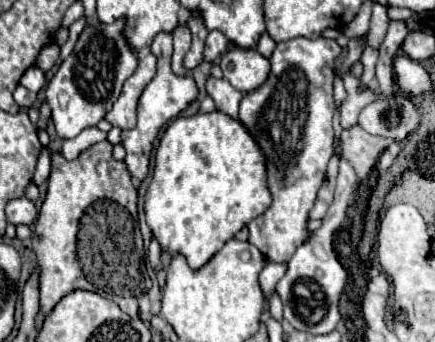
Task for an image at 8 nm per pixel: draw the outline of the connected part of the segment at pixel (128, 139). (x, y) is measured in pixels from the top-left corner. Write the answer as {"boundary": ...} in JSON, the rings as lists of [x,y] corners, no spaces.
{"boundary":[[[160,33],[154,37],[152,45],[150,45],[152,53],[158,59],[158,71],[156,77],[148,83],[148,87],[144,89],[140,101],[138,101],[138,125],[130,131],[122,131],[122,145],[126,149],[126,169],[128,173],[138,179],[144,181],[148,175],[148,165],[150,165],[150,153],[152,153],[152,145],[154,139],[160,133],[160,127],[164,127],[170,119],[178,117],[180,111],[184,111],[188,107],[190,101],[194,101],[198,97],[198,89],[196,83],[190,75],[176,75],[170,67],[170,57],[172,57],[172,35],[170,33]]]}

